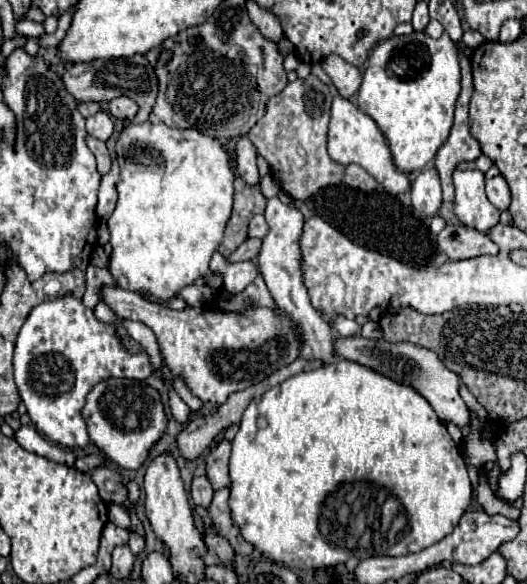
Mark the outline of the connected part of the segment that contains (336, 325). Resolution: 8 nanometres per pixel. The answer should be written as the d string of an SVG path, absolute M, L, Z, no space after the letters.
M335 316L335 320L331 322L331 328L343 338L351 338L353 334L361 332L361 324L357 324L355 320L347 320L343 316Z

